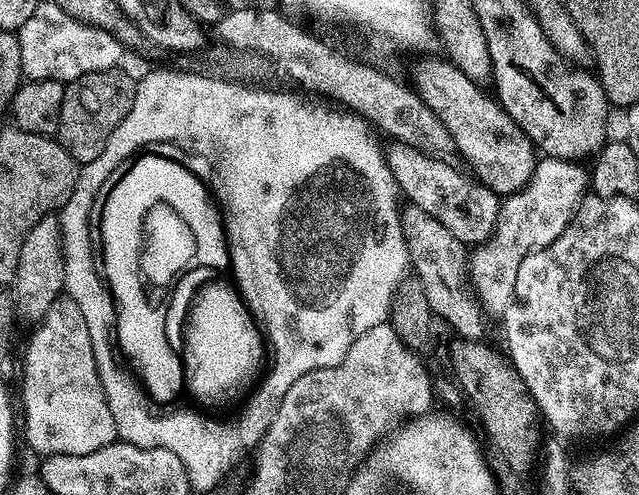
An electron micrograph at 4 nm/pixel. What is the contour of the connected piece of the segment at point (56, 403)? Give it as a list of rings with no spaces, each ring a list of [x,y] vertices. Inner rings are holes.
[[[63,294],[52,302],[52,306],[48,306],[37,324],[38,329],[31,334],[26,353],[22,356],[20,416],[26,419],[26,440],[31,450],[39,452],[42,458],[60,454],[83,456],[115,443],[118,440],[116,422],[112,422],[112,410],[108,410],[108,398],[92,354],[92,338],[88,338],[88,322],[84,322],[80,306],[76,306],[70,296]]]

